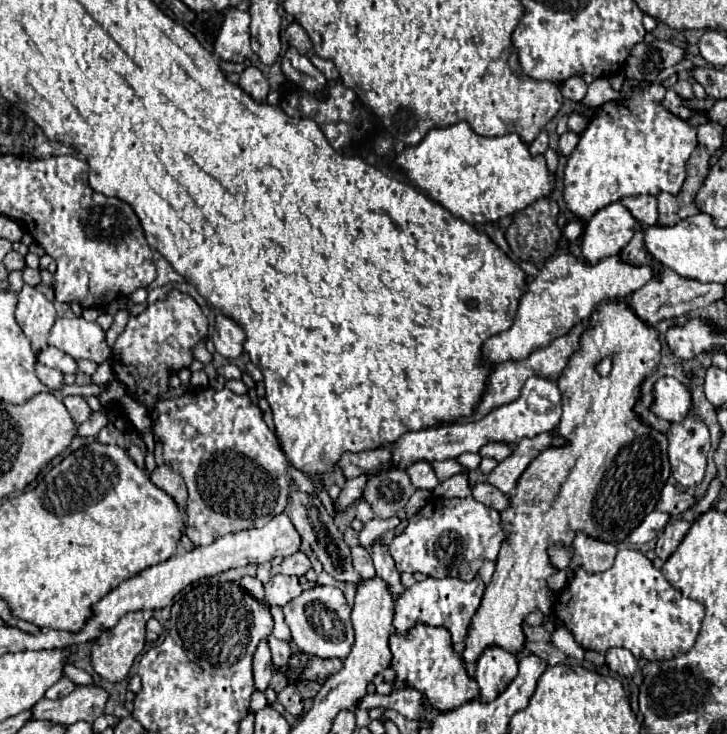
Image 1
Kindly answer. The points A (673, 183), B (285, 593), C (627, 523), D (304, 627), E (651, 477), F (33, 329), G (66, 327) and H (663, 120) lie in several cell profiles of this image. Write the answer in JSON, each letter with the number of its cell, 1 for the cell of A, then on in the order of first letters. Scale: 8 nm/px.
{"A":1,"B":2,"C":3,"D":4,"E":3,"F":5,"G":6,"H":1}

